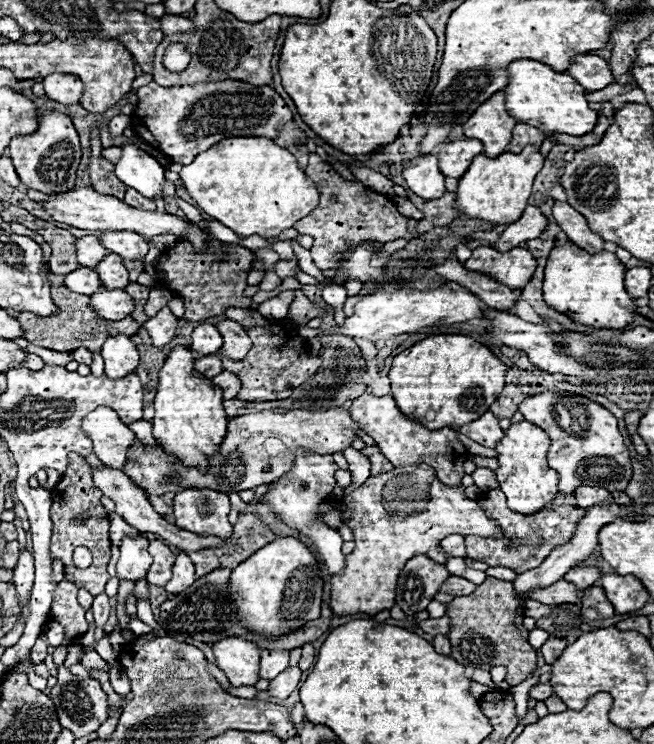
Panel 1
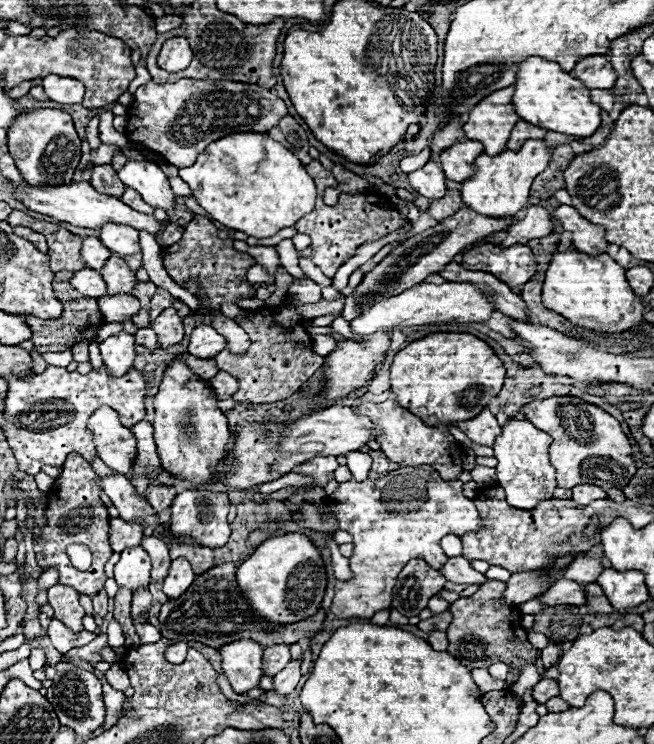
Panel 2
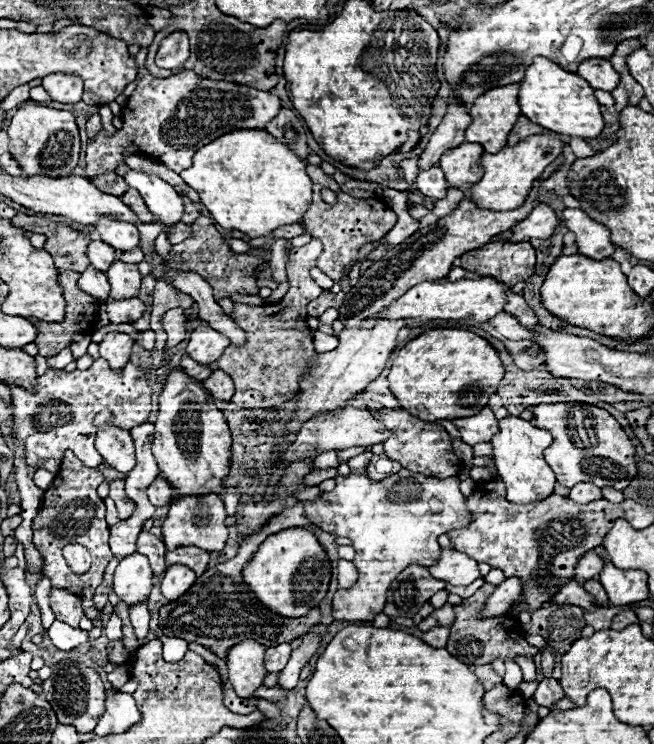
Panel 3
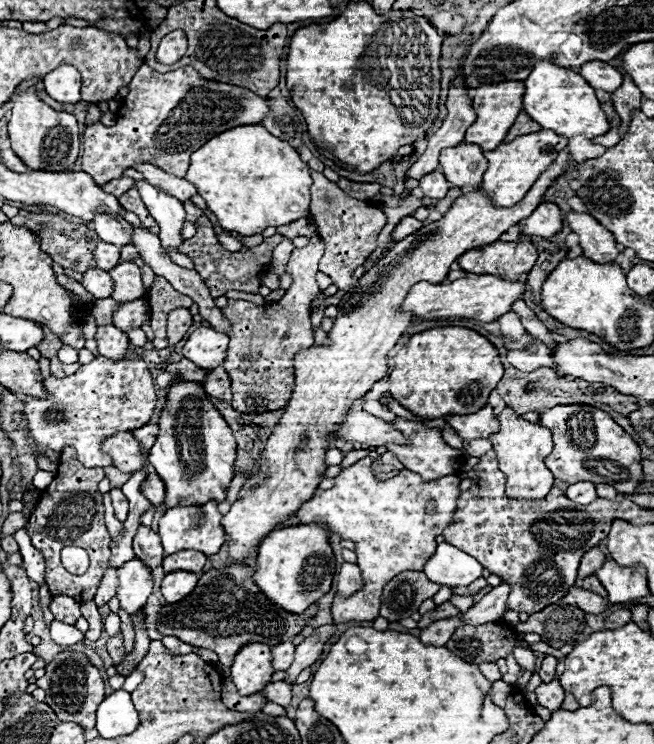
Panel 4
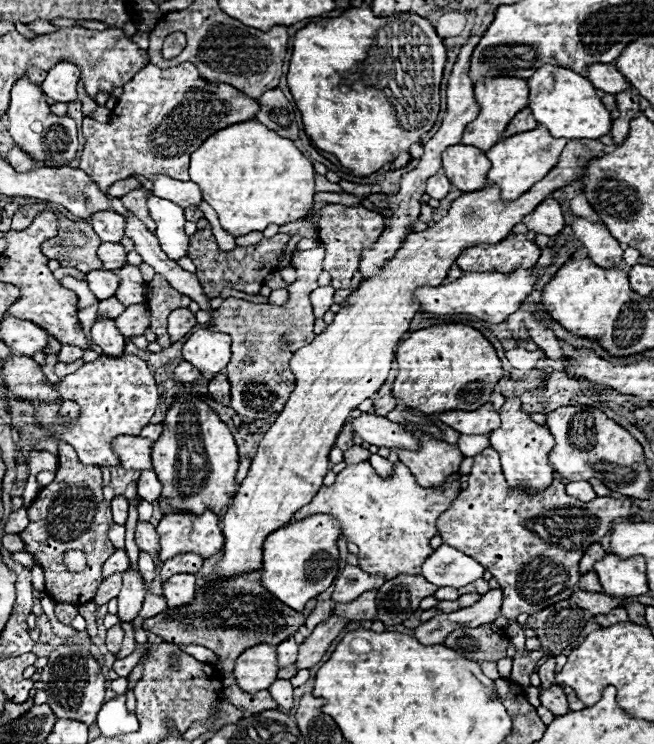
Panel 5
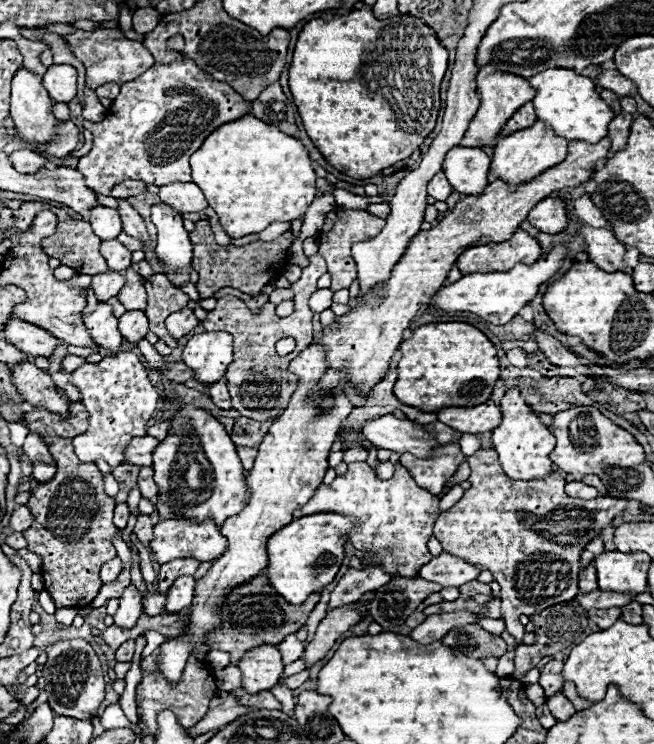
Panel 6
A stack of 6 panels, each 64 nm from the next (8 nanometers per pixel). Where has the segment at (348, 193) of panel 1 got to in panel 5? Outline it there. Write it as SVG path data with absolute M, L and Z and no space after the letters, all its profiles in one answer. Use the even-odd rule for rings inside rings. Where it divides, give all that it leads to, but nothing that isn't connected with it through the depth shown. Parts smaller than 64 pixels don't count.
M316 174L316 188L314 190L318 190L318 192L342 192L342 188L338 184L328 182L326 176L320 176L320 174ZM324 204L320 208L320 222L318 222L318 236L320 242L326 248L326 258L322 262L322 268L330 272L332 276L332 286L338 288L350 288L350 280L354 272L358 270L360 264L360 254L362 250L370 248L374 240L382 234L385 228L385 217L378 212L372 212L364 208L362 204L358 206L344 206L344 204Z

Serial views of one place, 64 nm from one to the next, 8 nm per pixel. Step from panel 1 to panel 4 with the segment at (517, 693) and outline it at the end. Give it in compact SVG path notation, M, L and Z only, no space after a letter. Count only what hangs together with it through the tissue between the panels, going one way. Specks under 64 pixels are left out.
M518 646L516 650L514 650L514 658L516 658L516 662L524 668L524 670L528 670L530 674L534 674L534 652L532 650L526 650L526 648L522 648L522 646Z

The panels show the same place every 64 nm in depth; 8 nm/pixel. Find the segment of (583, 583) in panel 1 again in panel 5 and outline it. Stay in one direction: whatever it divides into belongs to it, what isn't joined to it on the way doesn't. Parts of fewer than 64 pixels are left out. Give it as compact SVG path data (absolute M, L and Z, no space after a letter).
M594 544L594 546L590 546L588 550L586 550L586 554L582 556L582 560L580 560L580 574L586 574L586 572L590 572L592 568L594 568L594 564L598 562L598 560L602 560L604 558L604 548L600 546L600 544Z

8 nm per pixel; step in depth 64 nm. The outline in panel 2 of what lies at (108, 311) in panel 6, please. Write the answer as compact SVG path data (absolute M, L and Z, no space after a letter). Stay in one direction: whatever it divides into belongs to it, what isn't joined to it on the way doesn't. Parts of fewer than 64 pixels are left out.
M120 332L116 336L106 338L100 344L100 352L102 352L108 374L114 378L118 378L118 376L126 374L126 370L134 368L136 352L134 352L134 336L132 334Z

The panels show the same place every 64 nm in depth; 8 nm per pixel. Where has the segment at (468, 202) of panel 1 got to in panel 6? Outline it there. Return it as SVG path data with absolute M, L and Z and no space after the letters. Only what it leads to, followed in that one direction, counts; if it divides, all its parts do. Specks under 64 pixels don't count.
M538 120L534 126L518 130L516 134L504 136L496 142L490 172L494 174L494 178L504 180L510 188L522 186L522 184L534 180L536 176L540 176L542 172L546 172L550 166L560 164L562 158L566 158L566 144L568 144L566 138L556 136L550 126L546 126L544 122Z

